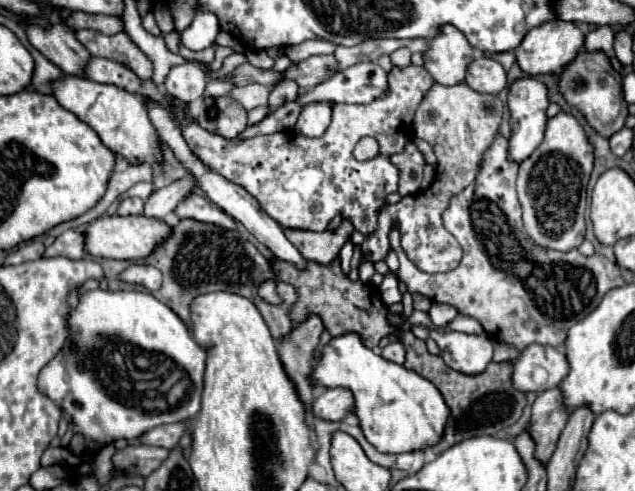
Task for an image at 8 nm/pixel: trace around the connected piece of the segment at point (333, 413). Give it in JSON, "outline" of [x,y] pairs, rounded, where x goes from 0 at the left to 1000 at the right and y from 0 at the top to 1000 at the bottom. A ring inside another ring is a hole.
{"outline":[[[524,788],[515,792],[496,821],[493,821],[493,841],[502,853],[515,857],[537,857],[550,841],[556,841],[556,800],[540,788]]]}

